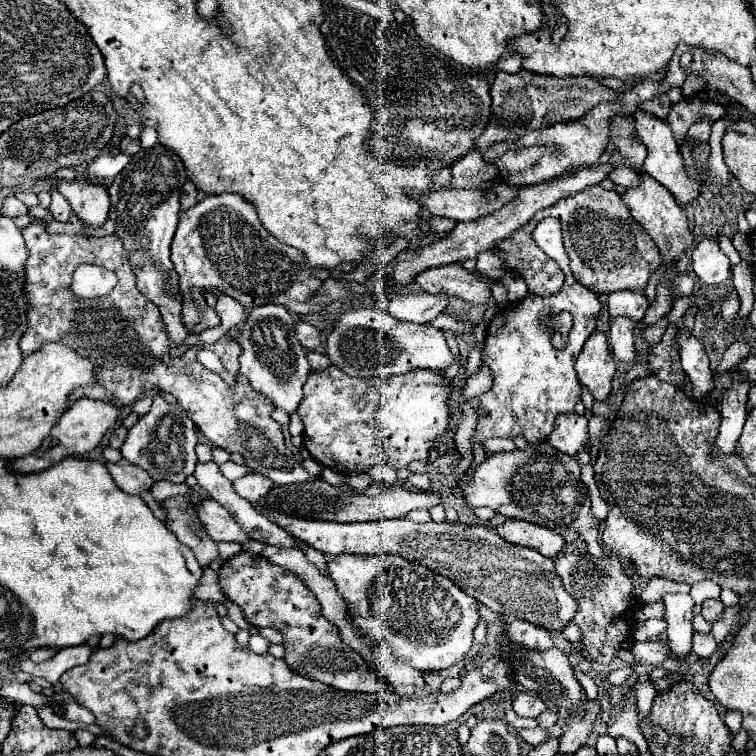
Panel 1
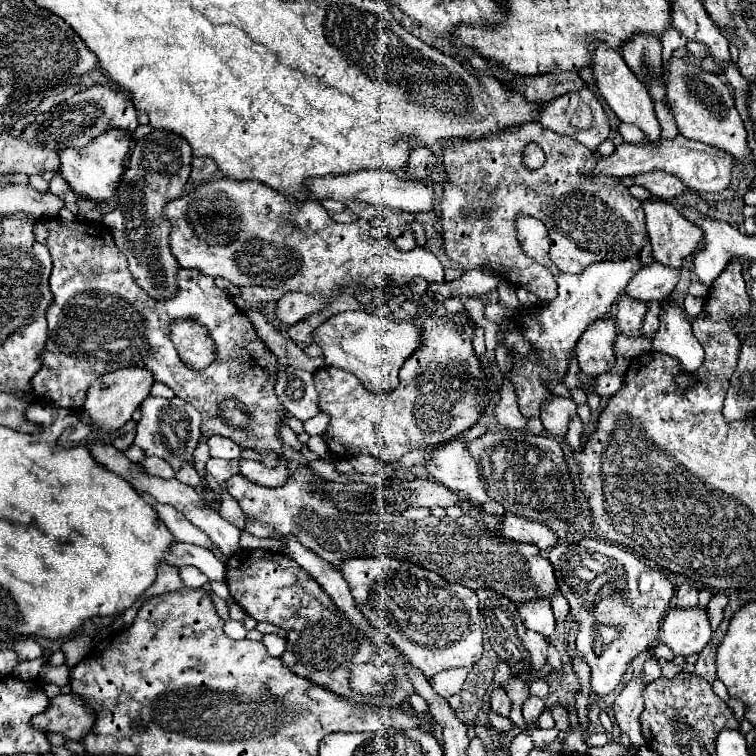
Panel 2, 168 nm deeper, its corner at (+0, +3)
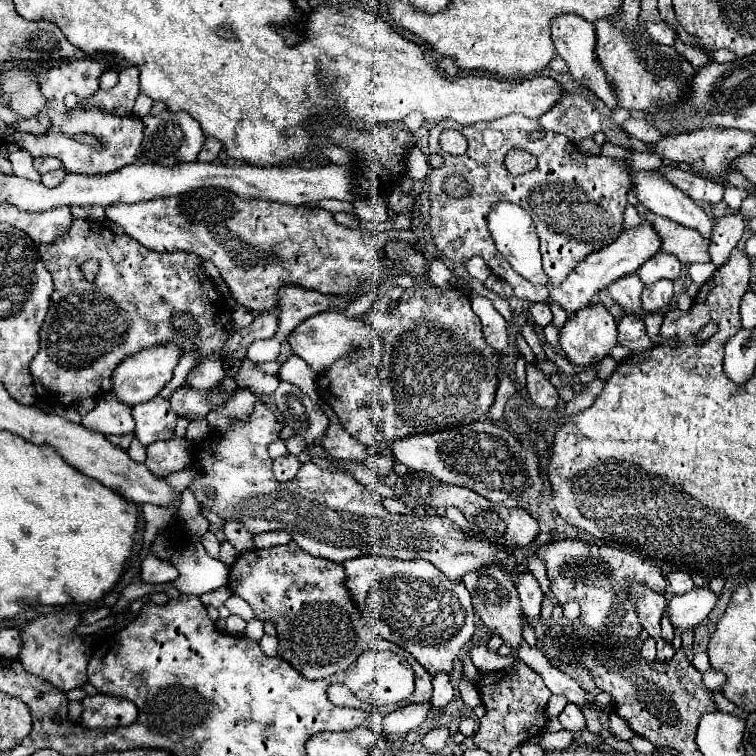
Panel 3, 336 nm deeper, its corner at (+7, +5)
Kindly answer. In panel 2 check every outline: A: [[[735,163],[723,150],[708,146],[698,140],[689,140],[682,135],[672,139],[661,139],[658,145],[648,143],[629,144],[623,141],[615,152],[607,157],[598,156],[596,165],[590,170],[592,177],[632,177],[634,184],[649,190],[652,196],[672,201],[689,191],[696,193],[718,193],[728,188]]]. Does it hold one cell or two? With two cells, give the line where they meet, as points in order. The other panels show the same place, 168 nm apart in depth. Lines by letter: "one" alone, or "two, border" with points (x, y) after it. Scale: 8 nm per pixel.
A: two, border (631, 176), (644, 171), (662, 169), (674, 174), (689, 190)

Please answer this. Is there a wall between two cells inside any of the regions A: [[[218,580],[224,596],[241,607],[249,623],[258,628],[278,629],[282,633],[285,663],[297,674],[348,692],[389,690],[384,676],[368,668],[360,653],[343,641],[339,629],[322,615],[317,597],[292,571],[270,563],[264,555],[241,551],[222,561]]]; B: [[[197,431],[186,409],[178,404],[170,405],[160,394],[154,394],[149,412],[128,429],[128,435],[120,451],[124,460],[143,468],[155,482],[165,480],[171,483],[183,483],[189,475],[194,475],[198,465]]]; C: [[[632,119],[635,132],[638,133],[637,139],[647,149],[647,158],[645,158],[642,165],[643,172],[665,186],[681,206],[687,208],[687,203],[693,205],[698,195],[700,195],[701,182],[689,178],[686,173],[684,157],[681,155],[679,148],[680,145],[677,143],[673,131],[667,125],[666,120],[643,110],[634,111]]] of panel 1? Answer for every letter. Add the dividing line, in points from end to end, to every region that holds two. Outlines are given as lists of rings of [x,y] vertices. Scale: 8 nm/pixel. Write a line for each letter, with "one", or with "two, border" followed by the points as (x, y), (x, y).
A: one
B: one
C: one

